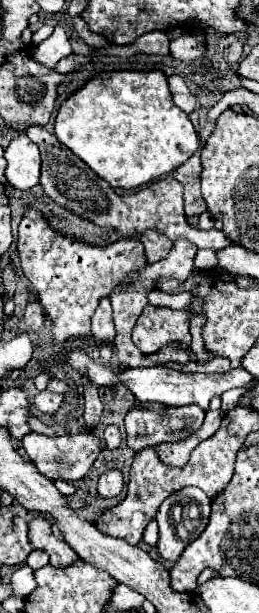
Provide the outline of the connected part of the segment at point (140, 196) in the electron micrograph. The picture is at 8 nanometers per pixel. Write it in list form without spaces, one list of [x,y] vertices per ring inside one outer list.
[[[31,126],[27,130],[27,136],[41,150],[41,162],[43,162],[41,164],[41,188],[57,206],[63,206],[97,226],[111,226],[117,232],[121,232],[121,236],[125,236],[125,238],[133,238],[133,236],[137,236],[137,232],[143,234],[145,230],[157,230],[157,232],[165,234],[171,242],[185,238],[191,244],[195,244],[197,248],[219,250],[219,248],[225,248],[231,244],[221,230],[215,230],[215,228],[197,230],[187,222],[184,212],[183,188],[175,178],[165,176],[165,178],[153,182],[151,186],[137,190],[135,194],[119,196],[81,158],[77,158],[67,146],[63,146],[55,138],[55,134],[45,132],[45,128],[41,128],[41,126]]]

